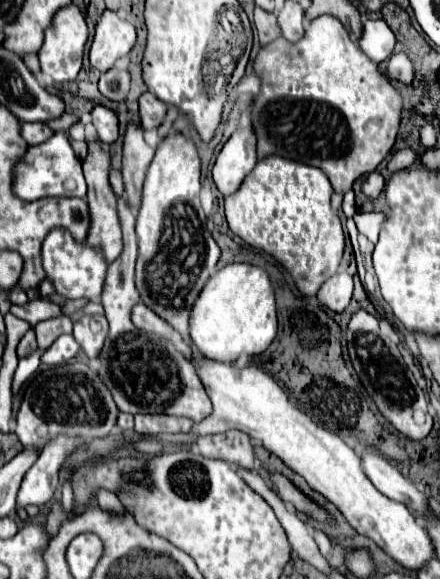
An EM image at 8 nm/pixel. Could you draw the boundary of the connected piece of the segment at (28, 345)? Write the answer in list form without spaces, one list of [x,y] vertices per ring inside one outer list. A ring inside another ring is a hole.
[[[28,329],[28,331],[26,331],[26,335],[22,337],[20,345],[18,345],[18,357],[26,357],[26,355],[30,355],[36,347],[38,347],[38,345],[36,345],[34,329]]]

